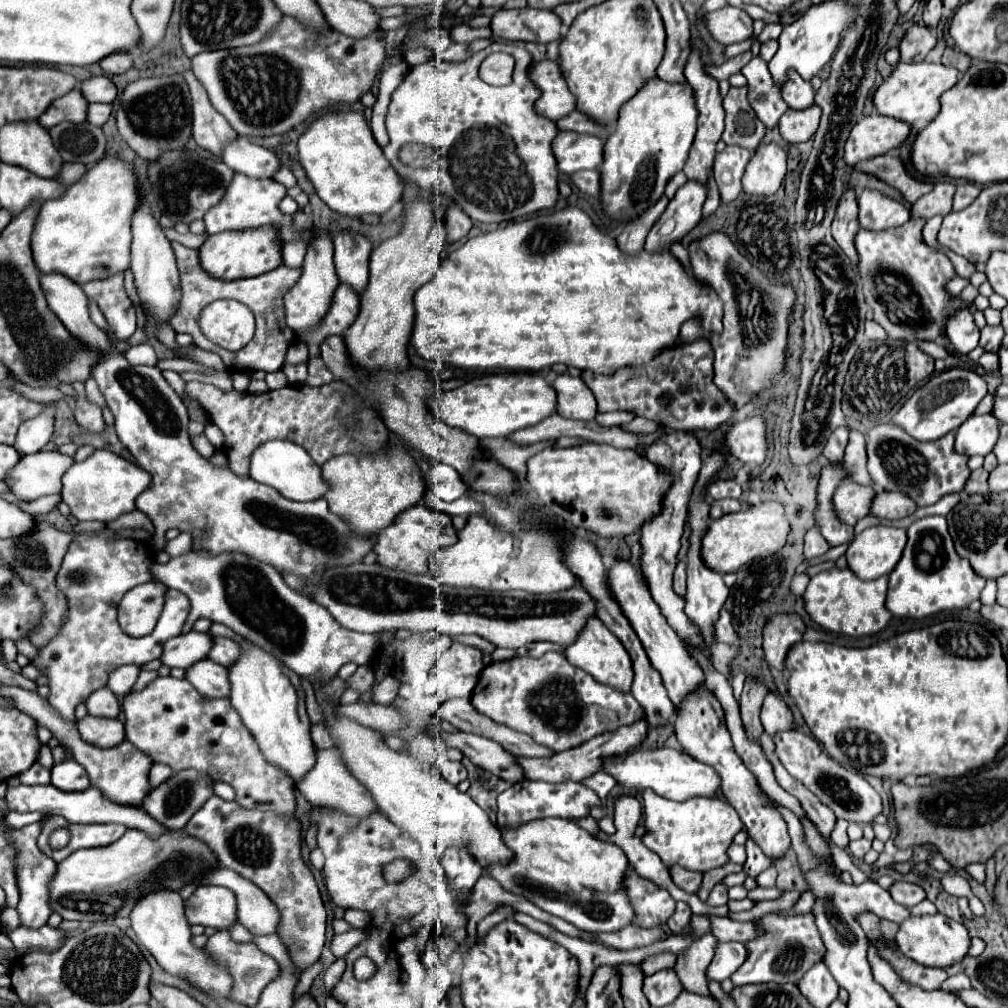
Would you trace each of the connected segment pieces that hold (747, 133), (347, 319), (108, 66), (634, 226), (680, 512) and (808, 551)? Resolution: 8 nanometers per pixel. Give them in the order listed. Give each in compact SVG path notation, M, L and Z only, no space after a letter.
M731 87L725 101L725 131L723 141L727 145L739 145L749 153L755 153L765 137L767 127L757 119L747 101L747 87Z
M341 283L333 293L331 307L327 315L321 319L321 323L299 337L308 346L309 360L319 355L319 345L327 335L343 335L343 331L355 321L355 315L359 313L357 309L359 309L357 291Z
M117 51L117 53L111 53L107 57L103 57L99 61L101 69L105 73L111 73L111 75L117 75L117 73L125 73L131 65L133 65L133 53L131 51Z
M667 197L659 199L659 203L655 203L655 207L649 207L649 211L645 211L639 219L633 219L625 225L623 233L617 237L617 247L625 255L635 255L643 249L643 243L645 243L645 237L647 237L649 229L659 219L659 215L665 211L667 203L669 203Z
M673 431L673 433L663 435L661 439L657 439L649 447L647 459L651 459L651 463L655 463L663 471L667 471L673 477L673 481L671 481L671 487L663 495L659 515L655 515L653 519L647 519L647 523L641 525L641 547L643 547L641 567L643 567L643 573L649 581L649 589L651 589L653 599L661 607L661 611L667 617L667 621L671 623L671 627L677 631L677 635L683 641L689 641L691 645L697 645L703 651L703 645L699 643L699 637L695 635L695 627L691 627L691 621L683 613L685 599L679 599L679 595L675 595L675 591L671 589L671 579L673 579L673 571L675 571L675 565L677 565L675 557L677 557L677 551L681 547L679 541L681 541L683 523L685 523L685 517L687 517L687 505L689 505L693 485L695 485L697 475L699 475L701 465L703 465L701 463L701 447L699 447L697 439L691 433Z
M811 527L807 533L805 533L805 557L807 559L815 559L815 557L821 557L829 551L829 543L823 539L821 531Z

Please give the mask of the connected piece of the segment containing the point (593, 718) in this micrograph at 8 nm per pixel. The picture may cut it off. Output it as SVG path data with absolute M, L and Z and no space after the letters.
M547 651L539 659L513 657L487 665L479 675L471 703L483 715L515 731L527 733L535 743L545 745L551 751L579 747L595 735L633 725L645 717L643 707L631 693L613 693L611 687L601 685L557 651Z

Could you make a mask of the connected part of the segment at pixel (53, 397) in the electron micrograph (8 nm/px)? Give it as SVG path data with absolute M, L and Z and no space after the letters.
M17 382L12 387L12 390L23 395L24 397L27 397L28 399L40 403L57 402L61 399L64 399L64 395L60 390L51 387L32 388L24 383Z

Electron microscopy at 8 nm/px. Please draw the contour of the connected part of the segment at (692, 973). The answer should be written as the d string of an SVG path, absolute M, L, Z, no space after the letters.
M707 933L701 939L697 939L687 951L677 955L675 971L687 991L707 995L707 981L705 971L715 954L715 947L719 943L715 935Z

